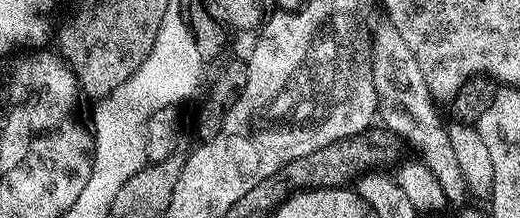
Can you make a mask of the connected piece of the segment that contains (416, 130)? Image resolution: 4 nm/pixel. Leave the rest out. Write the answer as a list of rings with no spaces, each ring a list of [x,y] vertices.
[[[389,20],[382,22],[368,37],[370,46],[370,62],[372,63],[372,83],[378,96],[378,112],[381,124],[396,134],[403,142],[408,141],[422,156],[421,162],[440,183],[447,202],[462,201],[468,197],[466,180],[460,171],[460,163],[456,163],[456,155],[452,152],[450,130],[438,114],[439,106],[431,97],[424,83],[424,75],[420,72],[420,63],[416,63],[416,55],[412,55],[408,43],[396,31]]]

